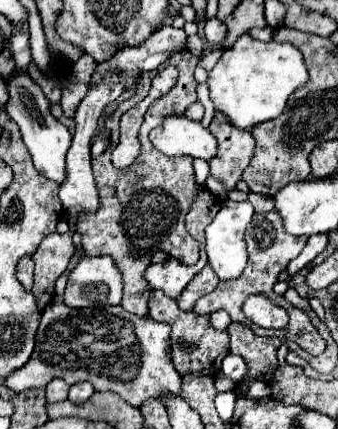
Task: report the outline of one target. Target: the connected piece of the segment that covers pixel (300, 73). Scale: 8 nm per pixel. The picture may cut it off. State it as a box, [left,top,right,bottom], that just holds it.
[209,33,307,129]

